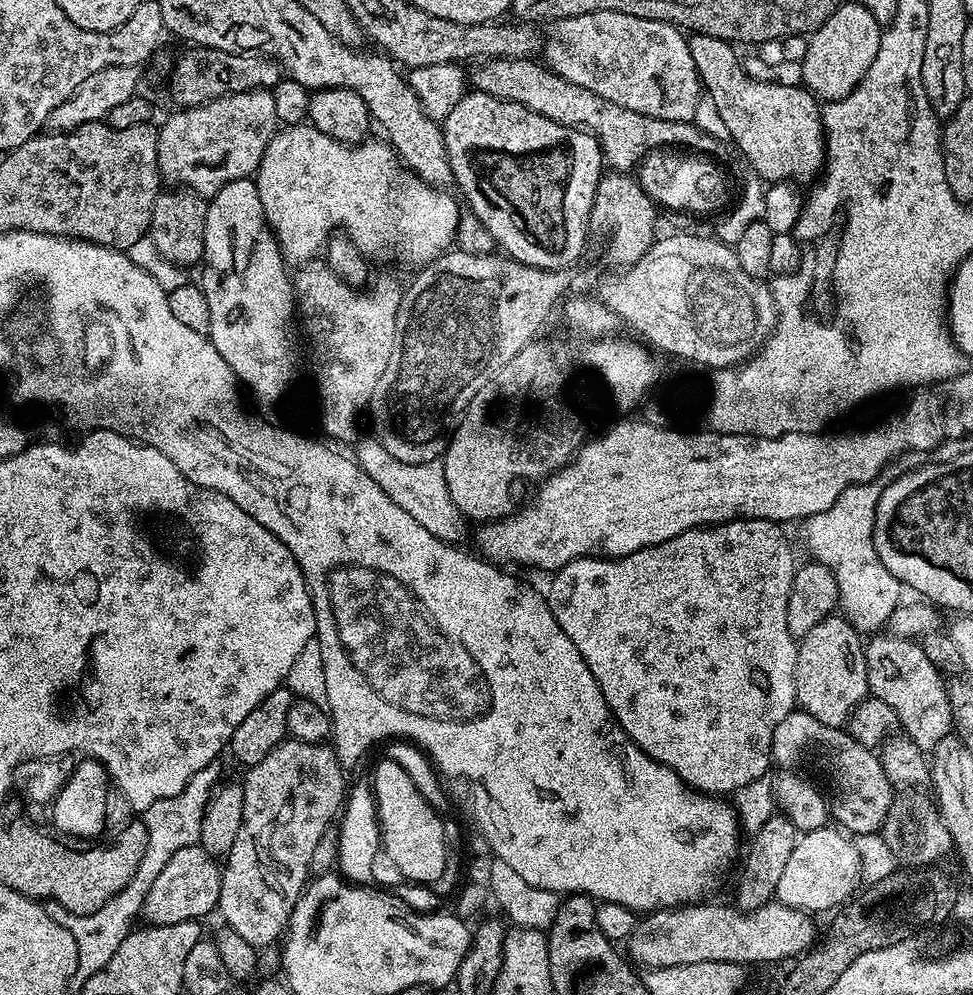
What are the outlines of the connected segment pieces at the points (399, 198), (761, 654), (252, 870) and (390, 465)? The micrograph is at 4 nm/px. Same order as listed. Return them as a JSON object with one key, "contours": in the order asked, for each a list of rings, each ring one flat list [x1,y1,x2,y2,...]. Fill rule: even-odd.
{"contours":[[[301,122,281,127,269,141,254,179,258,198,262,198,264,217,276,237,285,265,313,263,337,230,350,237,365,257,392,252,394,259,415,266,430,264,453,247,462,215,462,209,456,205,457,197,452,197,451,191,433,188,409,170,402,171,401,158,392,145,383,139,372,139,349,146,322,134,311,123]],[[741,518,741,519,738,519,738,520,727,520,727,521,726,521,726,522,725,522,725,523,724,523,724,524,713,524,713,525,711,525,711,526,701,526,701,527,698,527,698,528,691,528,691,530,689,530,689,531,688,531,688,532,683,532,683,533,682,533,682,534,681,534,681,535,680,535,680,536,675,536,675,537,674,537,674,538,670,538,670,539,669,539,669,540,667,540,667,541,666,541,666,542,662,542,662,543,661,543,661,544,655,544,655,545,654,545,654,546,650,546,650,547,649,547,649,548,643,548,643,549,642,549,642,550,638,550,638,551,637,551,637,552,635,552,635,553,634,553,634,554,630,554,630,555,629,555,629,556,622,556,622,557,619,557,619,558,597,558,597,557,595,557,595,556,587,556,587,557,586,557,586,558,582,558,582,559,581,559,581,560,575,560,575,561,574,561,574,562,570,562,570,563,569,563,569,564,568,564,568,565,566,565,566,566,565,566,565,568,562,568,562,569,560,569,560,571,559,571,559,572,557,572,557,573,555,573,555,575,553,575,553,576,552,576,552,577,551,577,551,580,552,580,552,585,550,585,550,586,549,586,549,588,548,588,548,592,547,592,547,591,546,591,546,599,547,599,547,601,548,601,548,605,549,605,549,606,550,606,550,610,551,610,551,611,552,611,552,613,553,613,553,614,554,614,554,618,555,618,555,619,556,619,556,621,557,621,557,622,558,622,558,626,559,626,559,627,560,627,560,628,561,628,561,630,563,630,563,632,564,632,564,633,566,633,566,635,567,635,567,636,568,636,568,637,569,637,569,638,570,638,570,642,574,642,574,646,578,646,578,654,582,654,582,658,583,658,583,659,584,659,584,661,585,661,585,662,586,662,586,666,590,666,590,674,594,674,594,678,595,678,595,679,596,679,596,681,597,681,597,682,598,682,598,686,599,686,599,687,600,687,600,689,601,689,601,690,602,690,602,698,606,698,606,702,607,702,607,703,608,703,608,708,609,708,609,709,610,709,610,710,611,710,611,712,612,712,612,717,614,717,614,718,615,718,615,720,616,720,616,722,617,722,617,724,619,724,619,726,620,726,620,729,621,729,621,730,623,730,623,731,624,731,624,732,625,732,625,734,626,734,626,735,627,735,627,736,628,736,628,737,629,737,629,738,630,738,630,739,632,739,632,741,634,741,634,743,635,743,635,744,636,744,636,745,638,745,638,746,639,746,639,747,640,747,640,748,641,748,641,750,643,750,643,752,644,752,644,753,645,753,645,754,647,754,647,755,648,755,648,756,649,756,649,757,650,757,650,758,654,758,654,759,655,759,655,760,656,760,656,761,657,761,657,762,658,762,658,763,660,763,660,764,664,764,664,765,665,765,665,766,666,766,666,767,668,767,668,768,669,768,669,769,670,769,670,770,674,770,674,774,678,774,678,778,682,778,682,779,683,779,683,780,684,780,684,783,685,783,685,784,687,784,687,785,688,785,688,787,690,787,690,788,695,788,695,789,696,789,696,791,698,791,698,792,703,792,703,793,705,793,705,794,728,794,728,793,724,793,724,792,731,792,731,794,736,794,736,793,738,793,738,792,739,792,739,790,740,790,740,788,742,788,742,787,744,787,744,786,746,786,746,785,747,785,747,784,748,784,748,783,752,783,752,782,754,782,754,781,755,781,755,780,756,780,756,779,760,779,760,778,762,778,762,776,763,776,763,775,766,775,766,774,768,774,768,773,769,773,769,772,770,772,770,767,768,767,768,764,769,764,769,765,771,765,771,764,772,764,772,763,773,763,773,758,772,758,772,739,773,739,773,738,774,738,774,726,778,726,778,722,782,722,782,718,786,718,786,714,790,714,790,713,791,713,791,712,793,712,793,711,794,711,794,709,795,709,795,708,796,708,796,707,797,707,797,702,796,702,796,650,797,650,797,647,798,647,798,644,797,644,797,641,796,641,796,640,795,640,795,639,794,639,794,638,793,638,793,636,792,636,792,635,791,635,791,634,790,634,790,630,789,630,789,629,788,629,788,627,787,627,787,626,786,626,786,602,787,602,787,601,788,601,788,599,789,599,789,598,790,598,790,590,791,590,791,589,792,589,792,579,793,579,793,578,794,578,794,574,795,574,795,573,796,573,796,570,797,570,797,567,798,567,798,560,795,560,795,558,794,558,794,557,792,557,792,548,791,548,791,546,790,546,790,545,788,545,788,540,787,540,787,538,786,538,786,537,784,537,784,532,783,532,783,530,782,530,782,529,780,529,780,528,783,528,783,527,781,527,781,525,780,525,780,524,779,524,779,523,776,523,776,522,773,522,773,521,770,521,770,520,745,520,745,519,743,519,743,518]],[[285,738,284,741,274,750,270,750,270,754,266,754,266,758,262,758,262,762,251,765,251,767,245,771,248,773,242,777,242,783,244,786,242,826,238,829,238,838,234,838,234,846,228,851,227,857,222,864,218,912,219,915,224,915,223,923,227,925,227,927,232,928,234,930,234,934,238,934,240,937,246,938,246,942,250,942,252,947,257,950,263,950,269,946,275,945,277,941,285,935,286,929,289,927,288,919,291,918,292,911,295,910,296,903,300,900,300,891,303,890,304,883,307,882,308,876,310,877,312,859,314,858,314,846,318,846,318,838,322,838,322,834,333,823,333,821,337,819,338,813,341,811,342,805,345,803,345,769,342,767,335,751,333,751,331,747,326,747,328,746,325,746,323,743,308,744,305,741]],[[375,438,357,439,354,447,354,459,360,465,360,469,370,474,370,478,374,478,374,482,378,482,378,486,382,486,382,490,386,490,386,494,390,494,390,498,398,502,398,506,402,506,402,510,406,510,410,518,414,518,414,522,419,522,426,530,430,530,430,534,434,534,434,538,442,542,454,545,461,543,466,520,450,498,443,463,412,464,413,462,408,460,399,460,386,454,386,450]]]}

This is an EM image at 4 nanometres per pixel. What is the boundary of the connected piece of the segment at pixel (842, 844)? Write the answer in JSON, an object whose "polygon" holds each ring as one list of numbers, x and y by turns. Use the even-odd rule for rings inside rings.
{"polygon":[[825,826,803,833,797,839,794,850,790,850,790,862,786,862,786,870,782,870,782,878,776,887,775,899,781,904,810,914,824,912,827,908,836,910,857,891,856,883,860,884,861,880,859,854,855,843,839,827]]}

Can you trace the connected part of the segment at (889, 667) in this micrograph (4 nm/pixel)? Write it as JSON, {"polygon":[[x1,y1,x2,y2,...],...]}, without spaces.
{"polygon":[[876,634,869,640,872,641,867,641,864,649,869,693,894,710,899,727,904,727,905,737,920,749,934,749,943,736,953,731,945,677,936,669,934,662,926,658,923,647,915,639]]}

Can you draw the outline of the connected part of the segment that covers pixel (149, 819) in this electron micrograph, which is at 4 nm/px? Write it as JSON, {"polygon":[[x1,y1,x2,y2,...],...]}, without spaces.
{"polygon":[[214,759,206,766,202,766,202,770,198,770,198,774,194,774,194,778,190,778,178,794,154,802,154,806,150,806,142,813,142,823,146,826,146,854,142,854,142,862,138,862,134,878,130,878,126,887,118,894,114,894,114,898,107,900,101,908,85,915,86,960,88,972,92,976,98,974,98,970,102,970,106,962,110,962,110,958,114,958,114,950,118,950,118,946,122,946,129,932,133,931,132,919,141,915,144,896,150,890,154,878,162,874,166,862,170,862,170,858,174,858,178,850,199,841,202,814,222,780,220,763,219,759]]}

